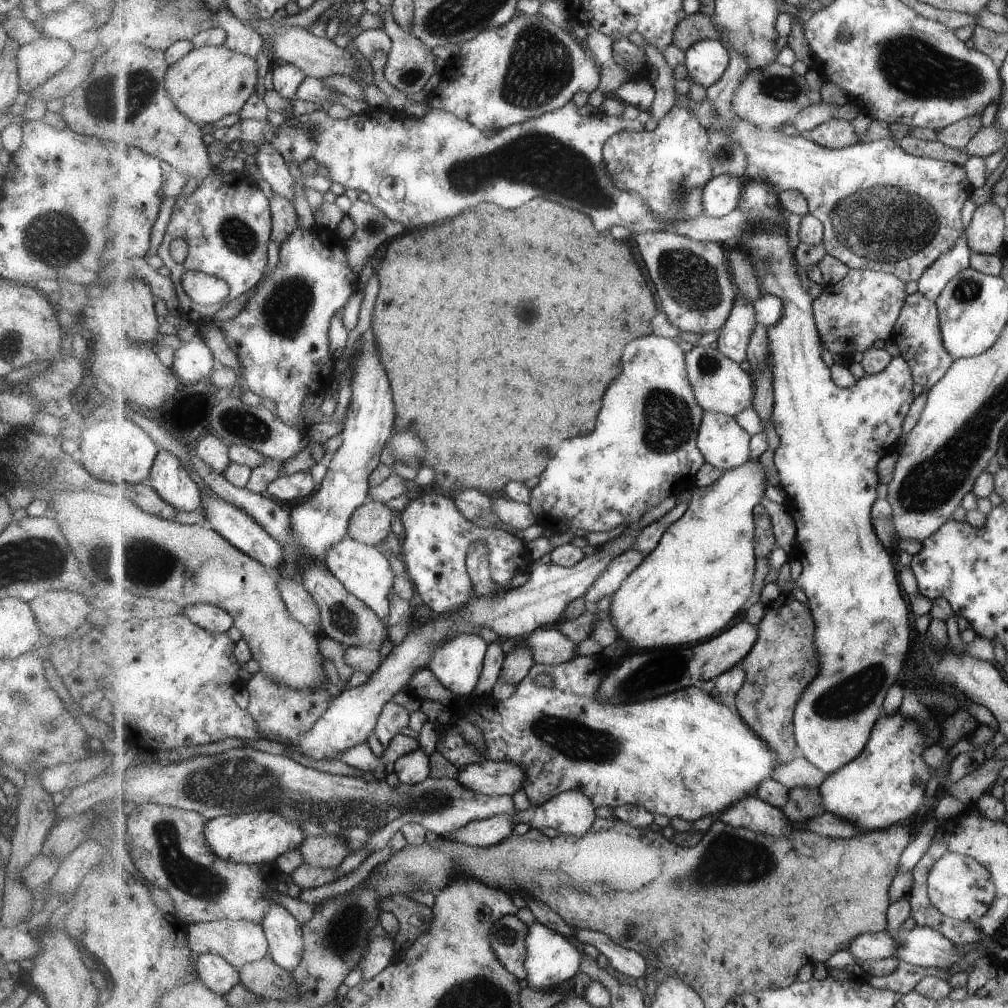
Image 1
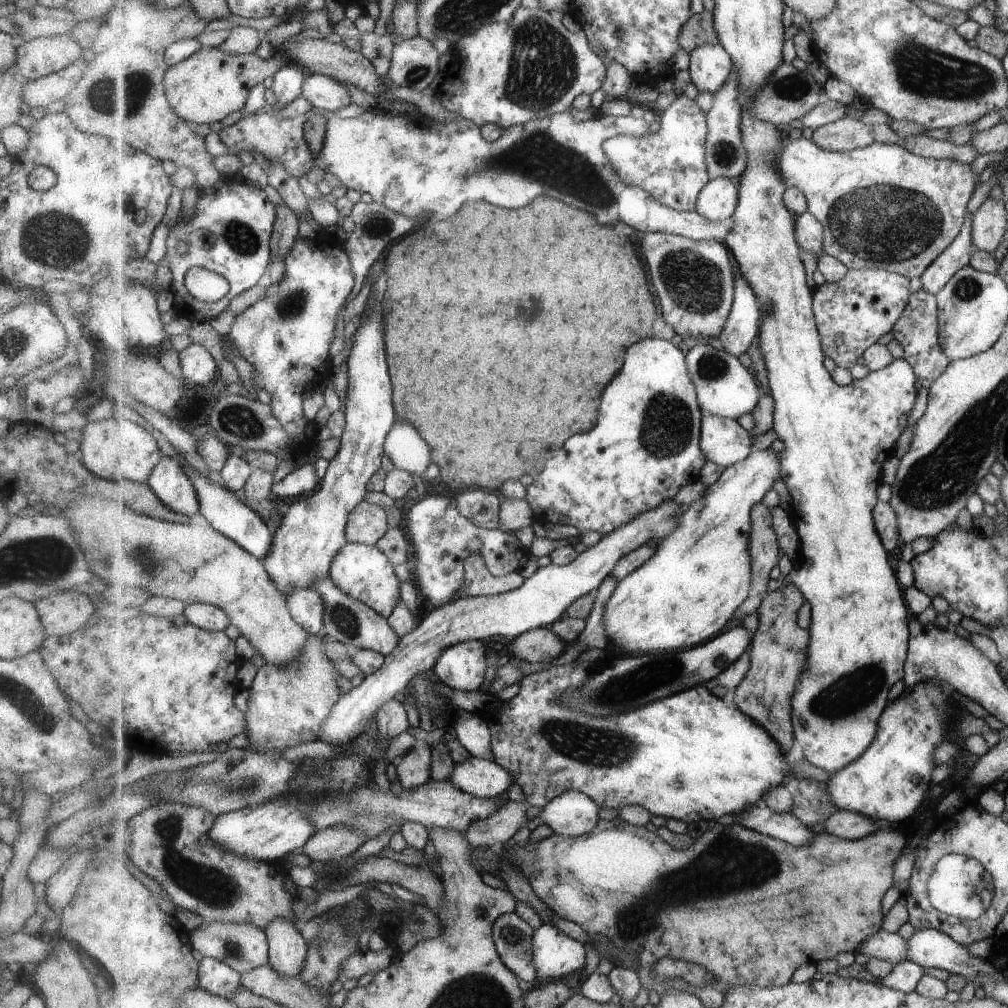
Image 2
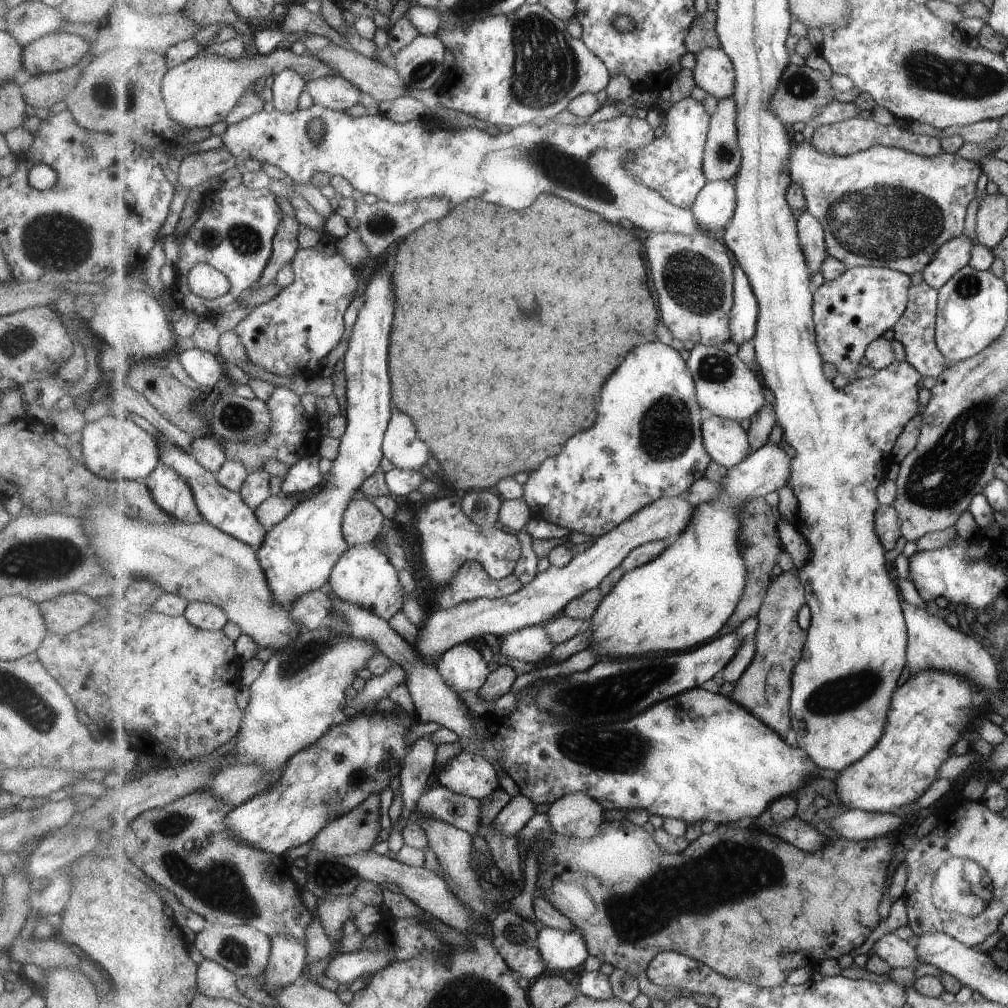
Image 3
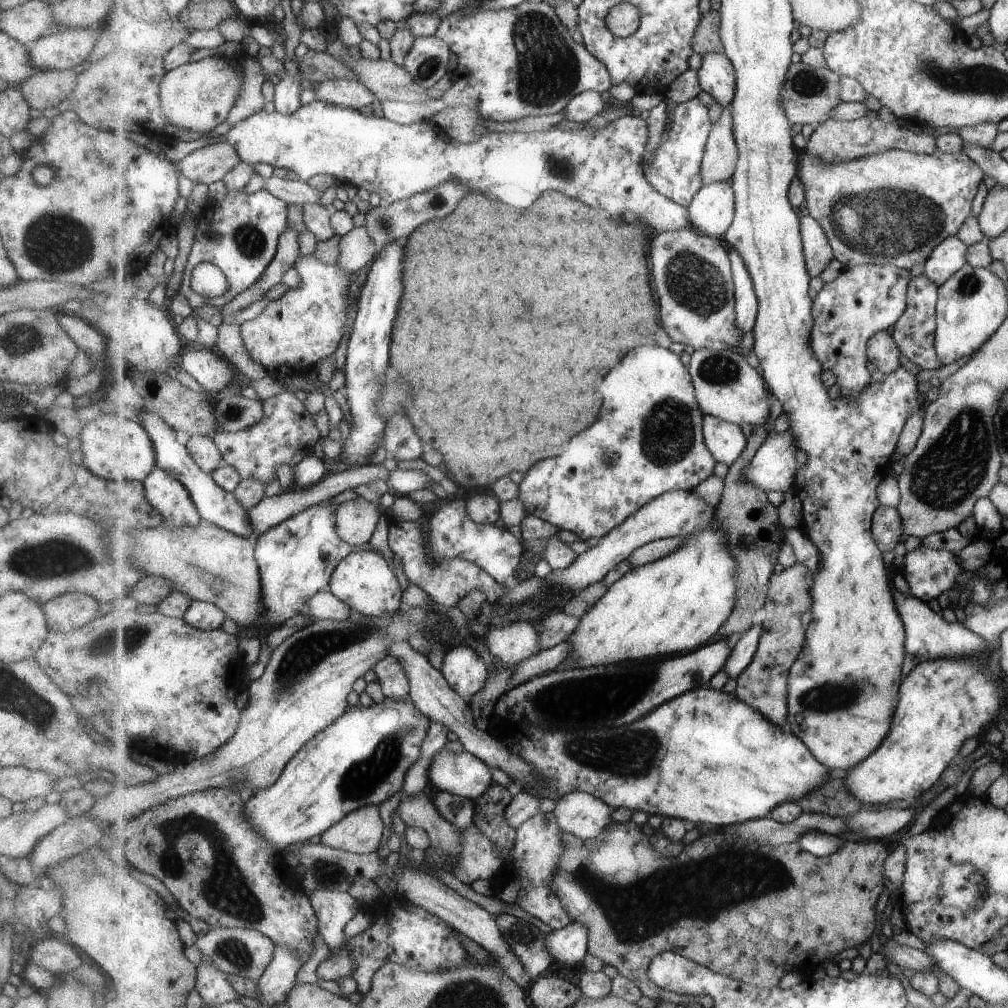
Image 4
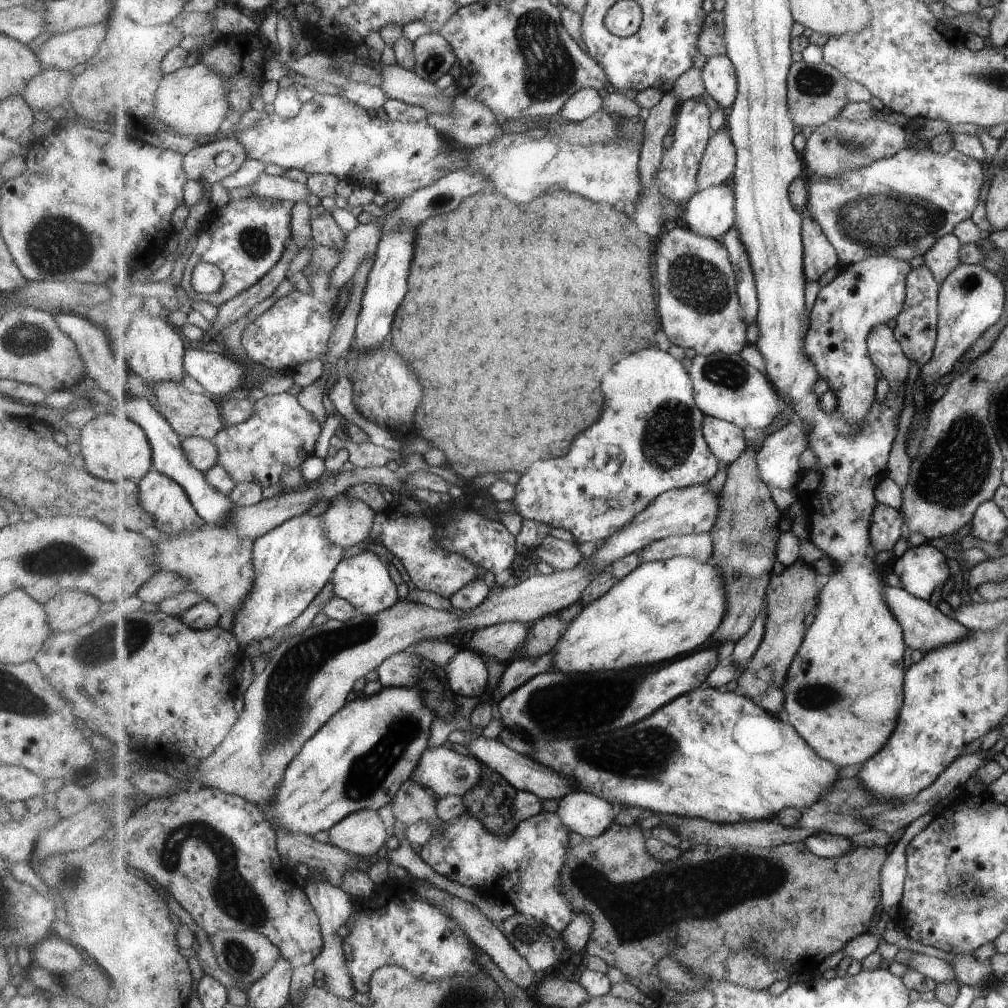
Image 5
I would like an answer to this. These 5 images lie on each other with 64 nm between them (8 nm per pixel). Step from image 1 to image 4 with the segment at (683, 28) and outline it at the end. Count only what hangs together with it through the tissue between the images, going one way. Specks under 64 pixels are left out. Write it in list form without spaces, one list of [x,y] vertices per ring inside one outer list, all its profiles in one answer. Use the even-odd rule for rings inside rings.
[[[709,11],[701,20],[699,29],[692,39],[692,48],[700,56],[706,53],[724,53],[724,44],[720,38],[720,20],[719,11]]]

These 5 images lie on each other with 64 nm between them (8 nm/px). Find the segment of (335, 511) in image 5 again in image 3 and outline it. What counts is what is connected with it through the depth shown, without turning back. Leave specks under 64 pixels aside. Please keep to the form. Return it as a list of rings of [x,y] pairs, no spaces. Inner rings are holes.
[[[370,498],[355,500],[347,510],[344,536],[350,547],[375,542],[385,530],[385,514]]]

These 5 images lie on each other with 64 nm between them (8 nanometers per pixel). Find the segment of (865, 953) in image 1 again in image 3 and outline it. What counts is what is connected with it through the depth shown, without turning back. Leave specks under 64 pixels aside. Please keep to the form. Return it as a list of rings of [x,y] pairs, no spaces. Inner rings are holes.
[[[897,934],[882,936],[873,944],[870,953],[883,958],[892,969],[909,966],[917,967],[921,963],[916,948],[913,948],[907,940],[899,938]]]

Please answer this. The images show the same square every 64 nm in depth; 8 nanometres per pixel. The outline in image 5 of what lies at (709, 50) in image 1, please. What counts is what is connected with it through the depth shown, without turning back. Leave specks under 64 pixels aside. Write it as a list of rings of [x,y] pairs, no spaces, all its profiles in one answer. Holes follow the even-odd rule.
[[[727,55],[707,58],[702,68],[702,78],[706,92],[723,109],[732,108],[738,96],[736,67]]]

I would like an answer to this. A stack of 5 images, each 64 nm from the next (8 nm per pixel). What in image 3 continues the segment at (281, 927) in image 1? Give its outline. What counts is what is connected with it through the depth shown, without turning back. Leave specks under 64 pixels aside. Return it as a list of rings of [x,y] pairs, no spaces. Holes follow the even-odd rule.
[[[277,934],[272,938],[270,964],[265,972],[267,992],[283,989],[304,977],[308,966],[308,948],[294,937]]]

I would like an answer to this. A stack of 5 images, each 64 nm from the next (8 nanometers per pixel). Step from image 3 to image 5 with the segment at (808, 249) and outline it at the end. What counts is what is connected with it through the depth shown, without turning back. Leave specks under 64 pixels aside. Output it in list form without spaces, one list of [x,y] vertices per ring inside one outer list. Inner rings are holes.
[[[809,215],[804,217],[803,235],[805,280],[818,282],[840,262],[839,254],[821,224]]]

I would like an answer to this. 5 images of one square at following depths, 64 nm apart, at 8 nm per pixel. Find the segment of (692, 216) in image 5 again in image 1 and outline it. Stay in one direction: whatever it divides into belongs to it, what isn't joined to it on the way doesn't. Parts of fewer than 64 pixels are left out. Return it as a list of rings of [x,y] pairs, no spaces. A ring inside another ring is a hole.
[[[723,174],[713,177],[704,190],[705,214],[715,218],[730,215],[739,207],[743,186],[743,179],[736,176]]]

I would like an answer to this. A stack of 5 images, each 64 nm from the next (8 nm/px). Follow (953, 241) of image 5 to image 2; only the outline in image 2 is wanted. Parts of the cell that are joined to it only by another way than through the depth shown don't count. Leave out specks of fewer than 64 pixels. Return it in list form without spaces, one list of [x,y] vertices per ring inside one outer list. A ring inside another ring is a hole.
[[[972,213],[965,216],[965,224],[961,226],[961,233],[957,239],[941,254],[937,261],[929,266],[928,270],[920,277],[922,288],[933,295],[937,295],[951,278],[962,270],[970,267],[972,254],[976,250],[972,242]]]

